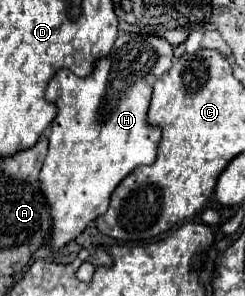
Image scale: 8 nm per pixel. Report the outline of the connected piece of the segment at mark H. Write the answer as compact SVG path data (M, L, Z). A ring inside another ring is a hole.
M119 33L113 51L109 57L97 61L93 75L79 79L71 71L59 71L57 77L49 83L45 91L45 99L55 103L57 115L51 123L49 135L49 153L39 171L39 187L45 195L45 201L51 209L51 237L47 245L53 251L63 249L77 235L85 231L85 227L103 215L109 207L109 197L113 189L125 179L135 167L151 165L157 157L157 145L161 141L159 127L151 127L147 123L147 109L153 93L153 83L171 69L173 63L173 47L159 37L135 37L127 33Z

